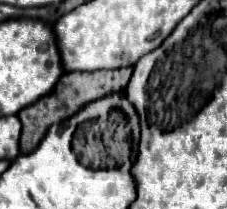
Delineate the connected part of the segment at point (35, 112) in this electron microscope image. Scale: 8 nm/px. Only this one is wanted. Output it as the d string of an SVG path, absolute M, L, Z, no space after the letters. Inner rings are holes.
M122 67L116 71L74 71L74 73L64 73L56 85L56 89L50 95L44 95L42 99L38 99L36 103L24 107L18 117L22 121L22 137L20 137L20 153L30 153L38 147L38 143L42 141L42 137L46 135L48 127L54 123L60 123L64 119L68 119L70 115L74 115L84 103L94 101L104 97L110 91L122 91L132 75L132 67Z

